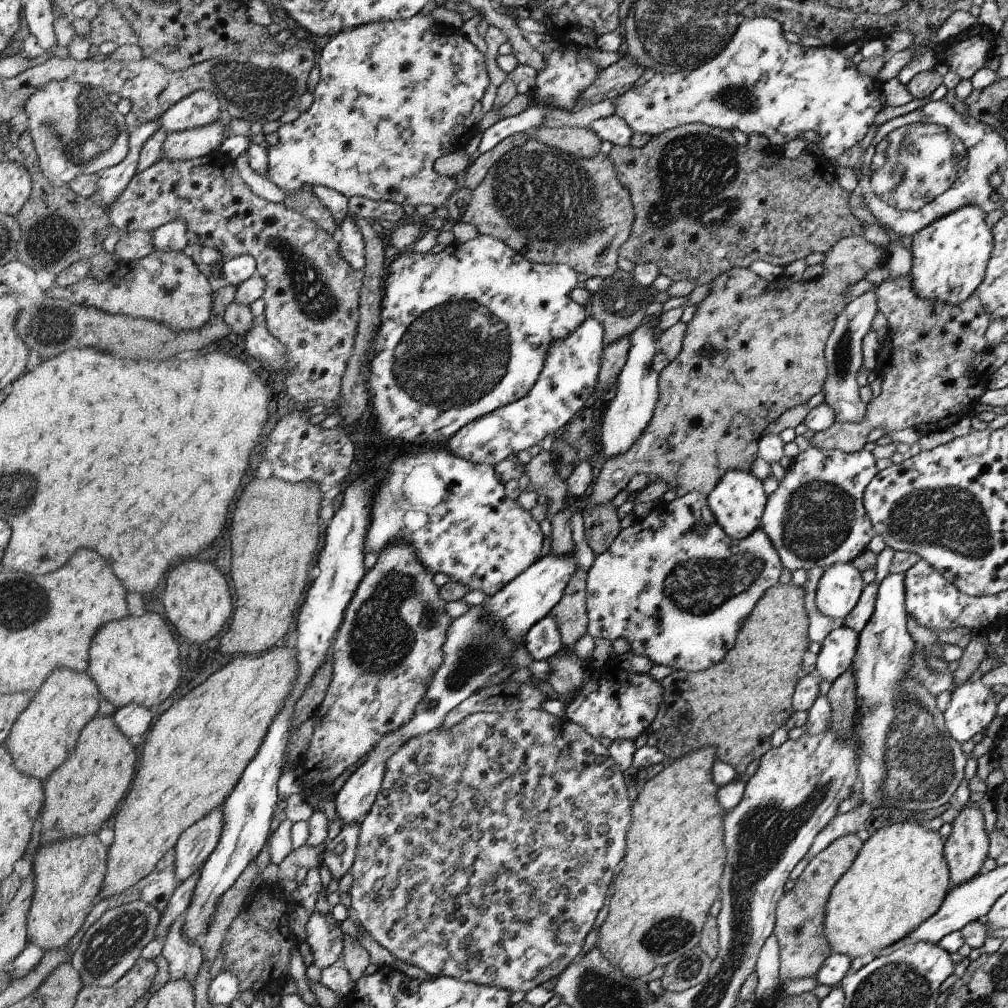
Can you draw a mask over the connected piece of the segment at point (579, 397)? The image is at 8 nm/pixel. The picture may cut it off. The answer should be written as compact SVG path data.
M588 314L587 319L573 333L550 345L544 369L525 397L469 422L447 442L448 450L458 458L494 467L510 454L541 444L546 434L569 424L576 414L594 402L602 353L606 348L603 334L601 322Z

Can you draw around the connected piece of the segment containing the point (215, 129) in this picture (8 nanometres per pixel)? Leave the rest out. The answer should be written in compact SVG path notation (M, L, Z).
M220 121L205 127L196 127L187 131L171 133L164 144L162 158L173 163L205 157L220 150L224 128Z

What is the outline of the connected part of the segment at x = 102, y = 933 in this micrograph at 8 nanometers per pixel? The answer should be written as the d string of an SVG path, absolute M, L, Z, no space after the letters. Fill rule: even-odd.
M132 901L105 911L85 932L81 945L72 956L76 970L81 972L83 986L109 987L124 977L140 960L142 948L154 940L160 916L157 907L141 901Z

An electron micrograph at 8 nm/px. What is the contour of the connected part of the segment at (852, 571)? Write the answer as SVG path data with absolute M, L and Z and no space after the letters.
M837 563L822 573L815 590L815 605L840 623L854 608L863 592L862 573L852 563Z

